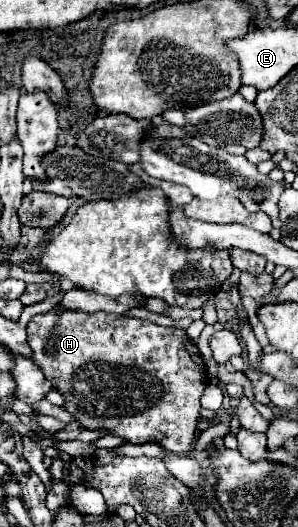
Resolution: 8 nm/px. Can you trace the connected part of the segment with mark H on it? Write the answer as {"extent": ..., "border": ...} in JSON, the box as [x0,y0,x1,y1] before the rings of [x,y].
{"extent":[26,309,208,455],"border":[[[50,309],[48,313],[42,313],[42,315],[34,315],[26,327],[26,333],[28,333],[28,343],[34,351],[34,363],[38,367],[42,367],[44,375],[48,377],[48,381],[54,383],[54,389],[60,391],[66,399],[66,409],[78,419],[78,423],[84,427],[84,429],[108,429],[112,431],[114,435],[120,435],[124,439],[128,439],[130,443],[148,443],[148,441],[154,441],[154,443],[160,443],[166,451],[172,451],[176,455],[182,455],[182,453],[188,453],[192,449],[192,443],[196,439],[196,423],[200,419],[200,397],[208,385],[208,371],[206,371],[206,363],[198,351],[198,347],[188,339],[186,331],[184,329],[174,329],[174,327],[160,327],[152,321],[146,321],[146,319],[136,319],[136,317],[128,317],[128,315],[114,315],[114,313],[78,313],[74,309]]]}

